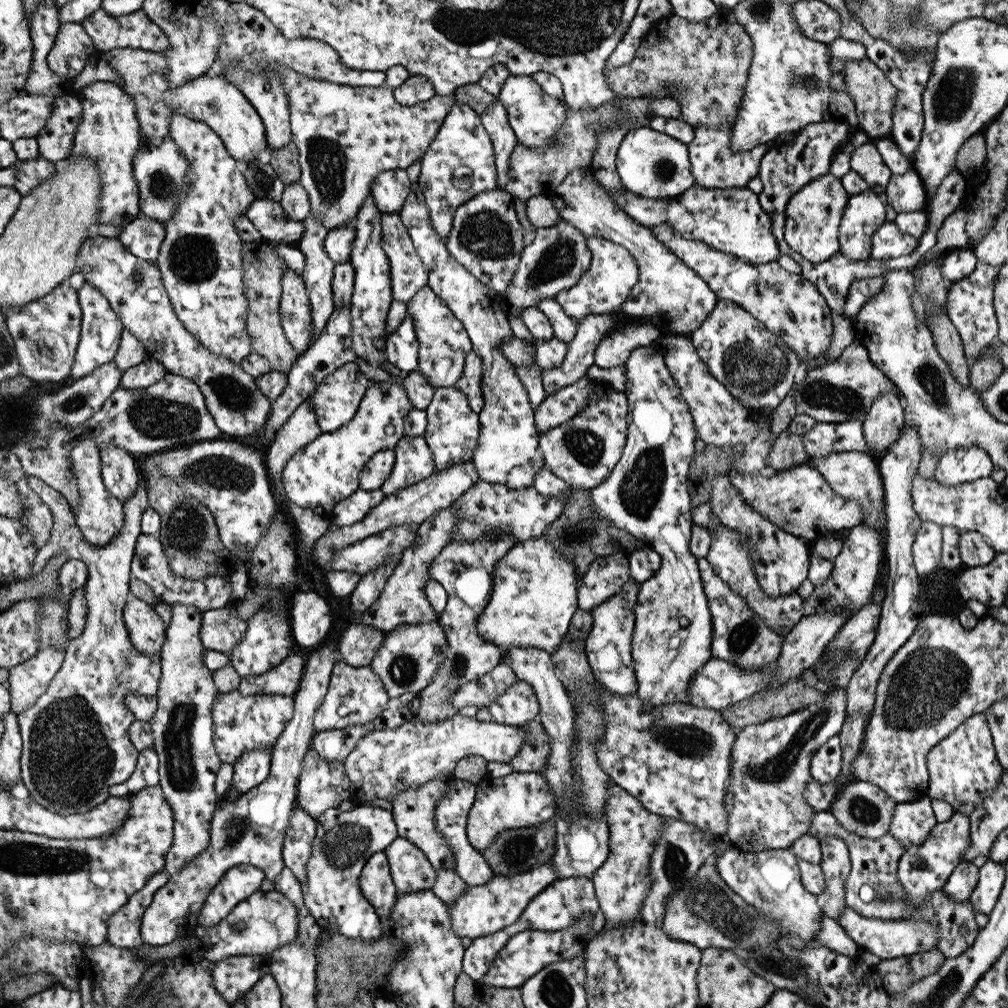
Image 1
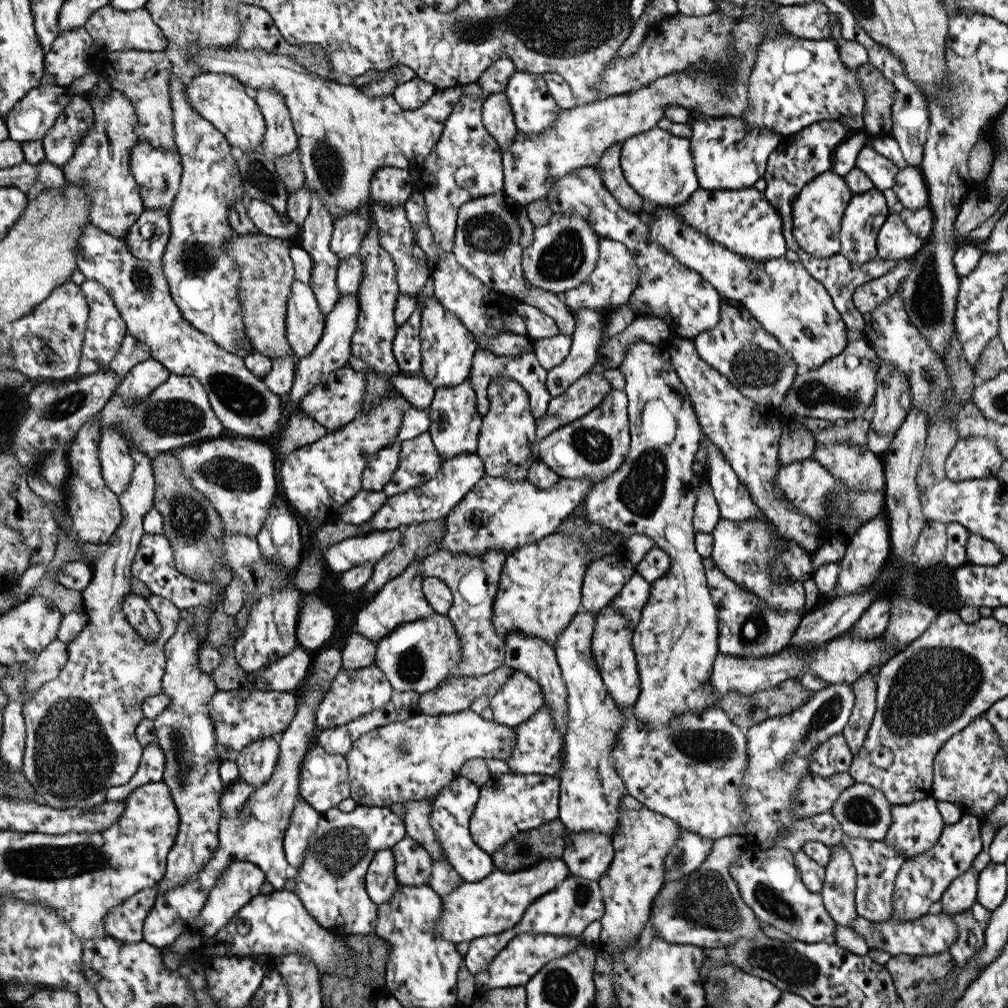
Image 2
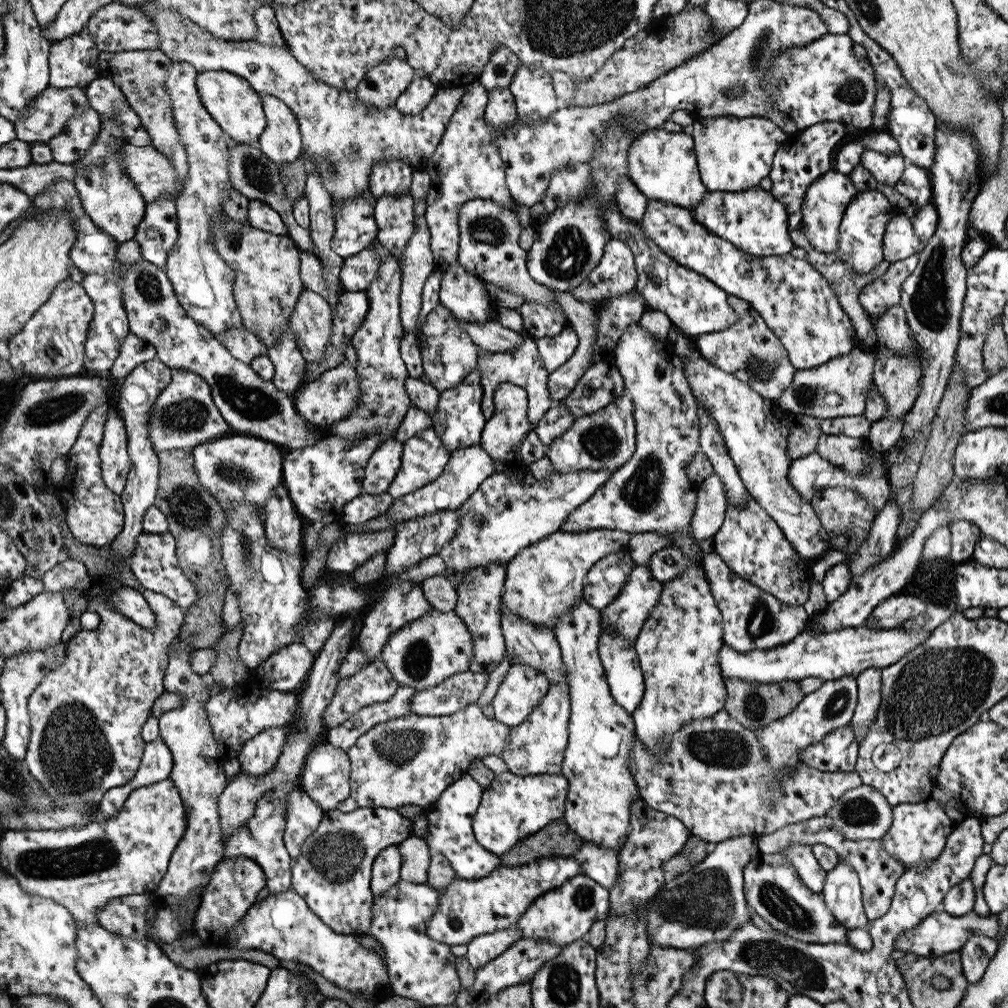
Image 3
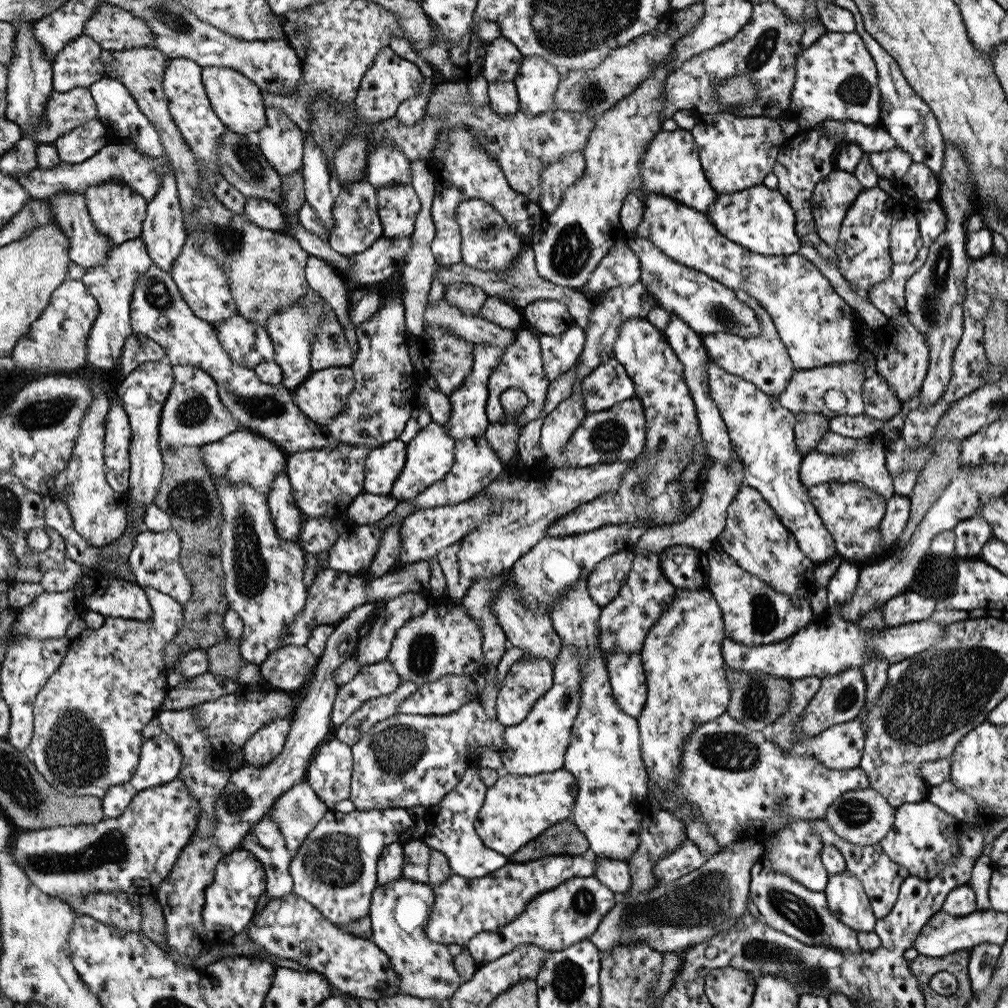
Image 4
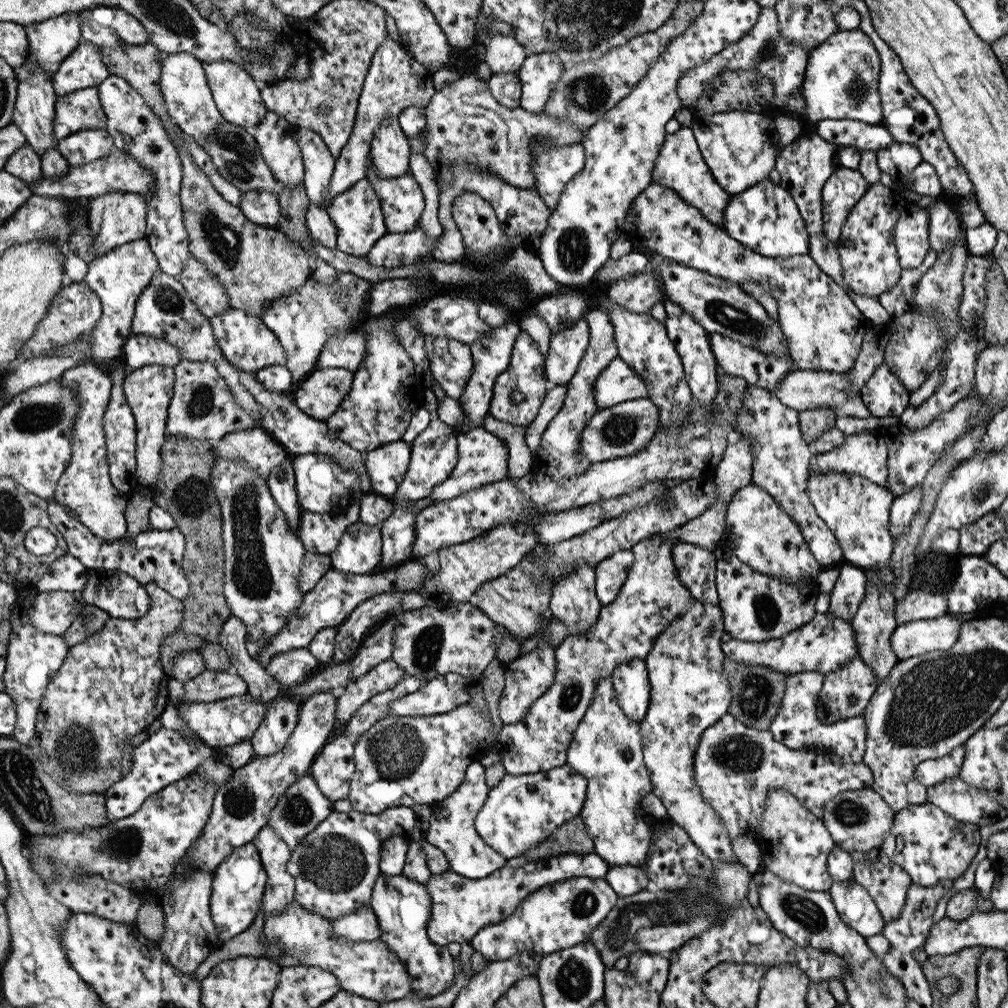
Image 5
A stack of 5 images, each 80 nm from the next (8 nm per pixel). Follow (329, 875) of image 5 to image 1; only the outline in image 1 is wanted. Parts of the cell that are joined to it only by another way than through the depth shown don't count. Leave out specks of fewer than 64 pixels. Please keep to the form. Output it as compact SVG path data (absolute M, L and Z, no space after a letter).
M357 804L352 810L328 809L318 817L318 833L313 841L311 858L307 862L307 883L302 886L303 901L309 913L324 931L339 932L346 938L383 938L383 925L375 906L362 893L360 876L368 860L383 852L399 836L396 818L383 807Z

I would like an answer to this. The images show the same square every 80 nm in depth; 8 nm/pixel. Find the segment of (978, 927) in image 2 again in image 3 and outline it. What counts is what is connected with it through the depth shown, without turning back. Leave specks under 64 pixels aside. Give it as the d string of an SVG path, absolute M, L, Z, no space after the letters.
M974 931L973 937L970 937L959 948L963 973L969 984L980 982L998 949L999 943L995 939L978 931Z

